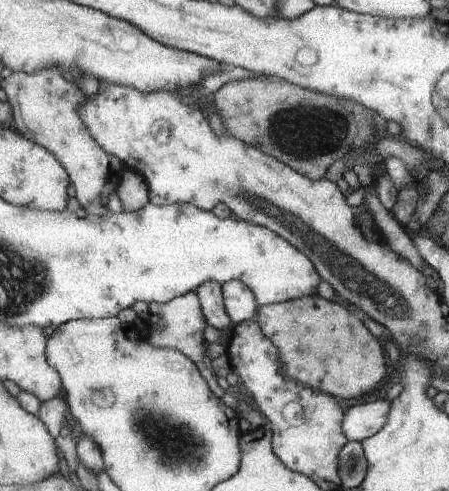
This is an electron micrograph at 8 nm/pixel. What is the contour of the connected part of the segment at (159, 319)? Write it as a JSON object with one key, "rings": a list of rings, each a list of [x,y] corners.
{"rings":[[[196,291],[174,298],[165,304],[149,304],[149,312],[140,316],[149,330],[147,340],[160,349],[175,349],[182,352],[189,360],[195,363],[199,374],[205,379],[211,392],[220,399],[225,396],[225,391],[219,386],[218,377],[214,373],[212,360],[205,353],[206,341],[204,330],[208,325],[197,296]]]}

